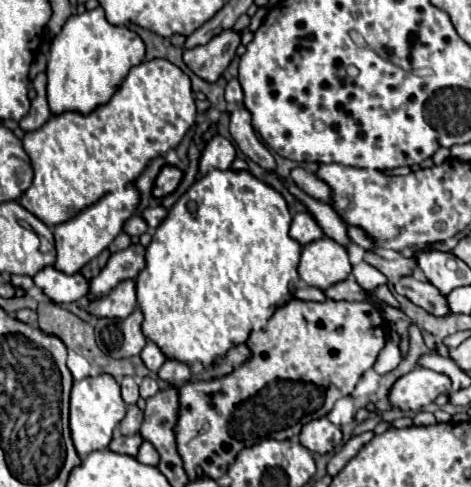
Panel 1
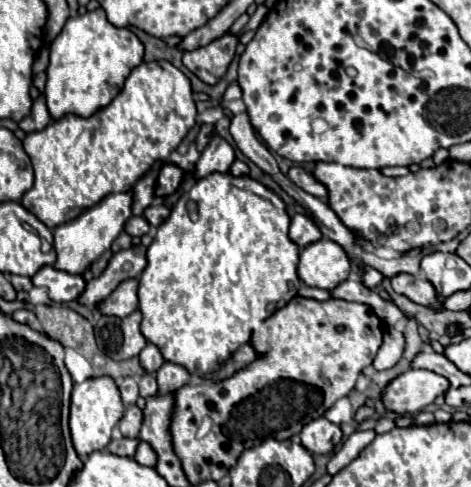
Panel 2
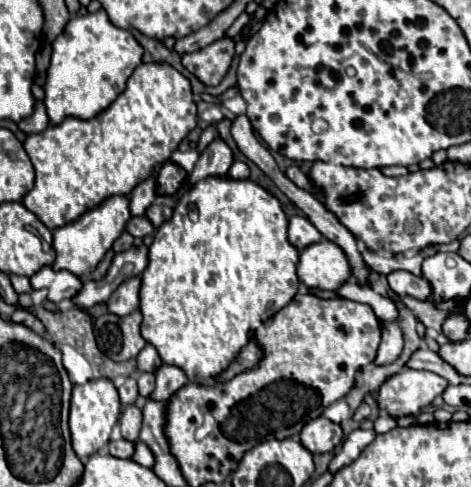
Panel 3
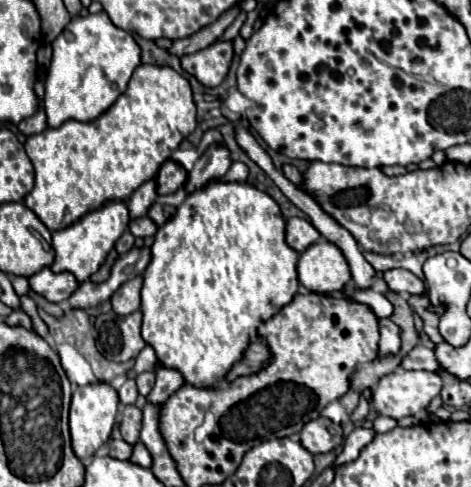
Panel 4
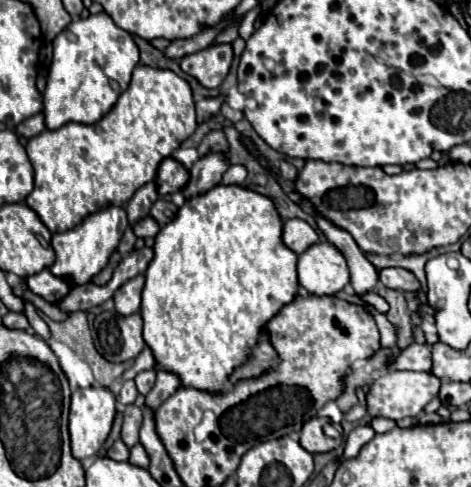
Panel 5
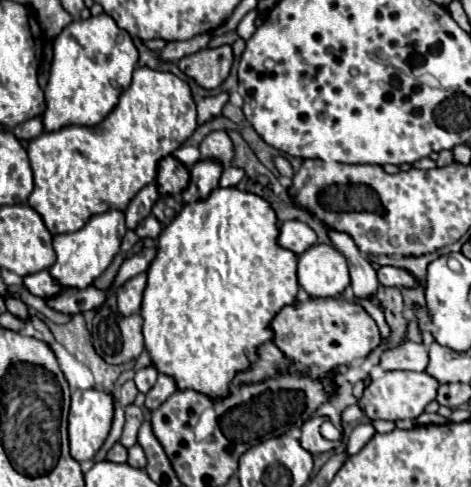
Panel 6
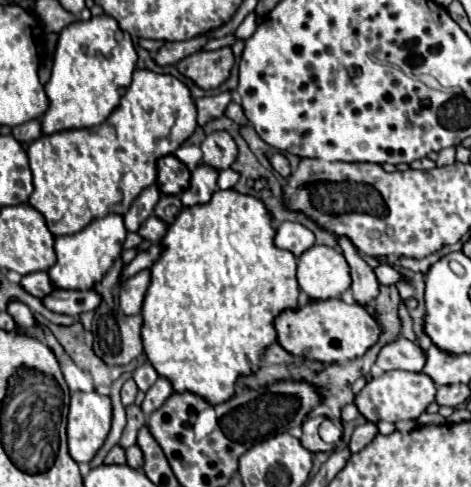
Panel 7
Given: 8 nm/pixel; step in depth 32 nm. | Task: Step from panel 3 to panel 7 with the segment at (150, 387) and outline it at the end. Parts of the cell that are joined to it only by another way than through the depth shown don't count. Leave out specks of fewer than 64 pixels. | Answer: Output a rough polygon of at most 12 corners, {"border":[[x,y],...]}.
{"border":[[148,362],[134,370],[138,390],[146,390],[156,382],[158,372]]}

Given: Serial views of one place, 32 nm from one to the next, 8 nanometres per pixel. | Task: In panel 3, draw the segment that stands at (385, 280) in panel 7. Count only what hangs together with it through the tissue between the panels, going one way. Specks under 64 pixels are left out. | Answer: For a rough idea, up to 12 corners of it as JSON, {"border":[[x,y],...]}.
{"border":[[404,270],[388,276],[390,288],[420,302],[432,298],[428,280]]}

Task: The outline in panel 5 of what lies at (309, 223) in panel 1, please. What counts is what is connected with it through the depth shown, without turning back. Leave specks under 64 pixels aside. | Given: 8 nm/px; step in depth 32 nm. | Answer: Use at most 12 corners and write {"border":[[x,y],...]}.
{"border":[[300,218],[284,222],[282,240],[296,254],[320,236]]}

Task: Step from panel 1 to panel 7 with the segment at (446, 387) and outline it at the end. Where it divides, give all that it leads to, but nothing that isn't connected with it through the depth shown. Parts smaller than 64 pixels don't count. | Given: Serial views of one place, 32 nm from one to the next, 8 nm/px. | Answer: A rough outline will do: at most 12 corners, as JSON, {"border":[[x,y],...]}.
{"border":[[384,372],[356,396],[366,420],[416,420],[436,396],[422,372]]}

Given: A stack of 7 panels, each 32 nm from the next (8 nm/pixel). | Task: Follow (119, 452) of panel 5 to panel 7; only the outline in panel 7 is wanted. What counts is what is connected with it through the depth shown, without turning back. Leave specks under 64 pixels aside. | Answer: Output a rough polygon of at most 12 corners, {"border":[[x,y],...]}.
{"border":[[116,446],[106,454],[106,464],[126,464],[126,452]]}

